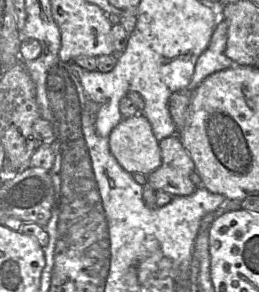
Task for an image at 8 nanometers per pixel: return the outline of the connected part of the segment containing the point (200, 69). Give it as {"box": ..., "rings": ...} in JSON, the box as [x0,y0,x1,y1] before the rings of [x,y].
{"box":[188,19,234,91],"rings":[[[218,19],[207,48],[196,61],[188,89],[194,91],[211,74],[234,65],[234,62],[225,54],[227,35],[227,23],[223,19]]]}

